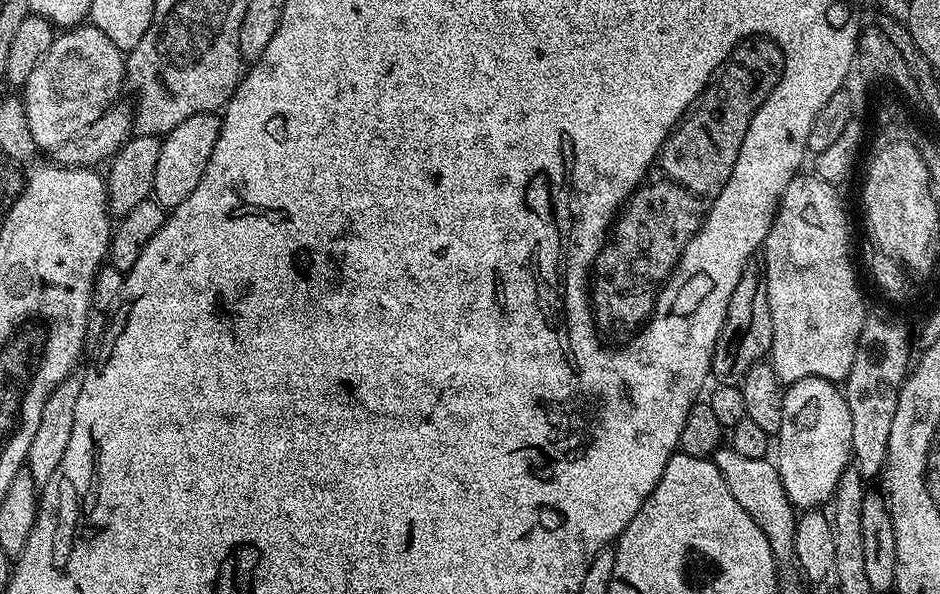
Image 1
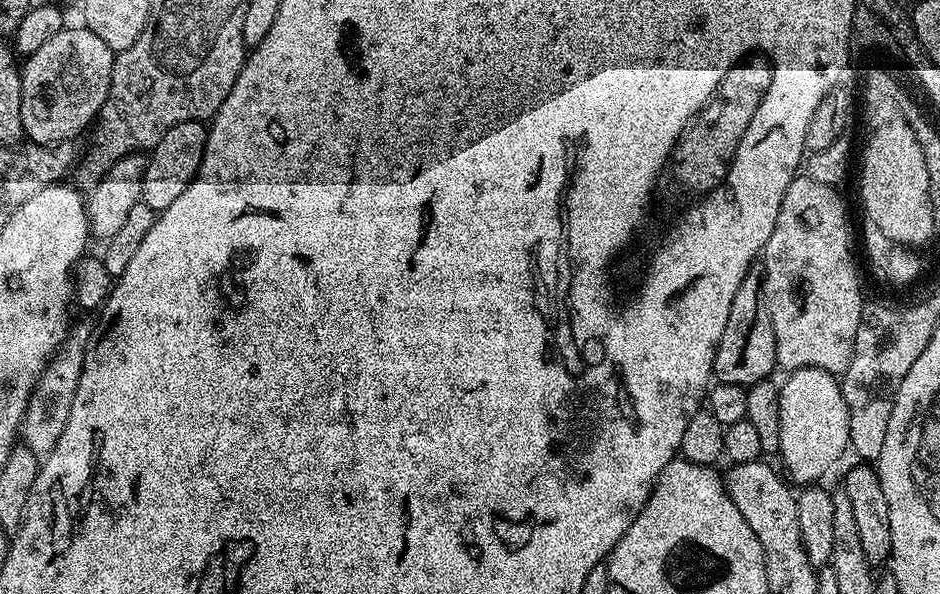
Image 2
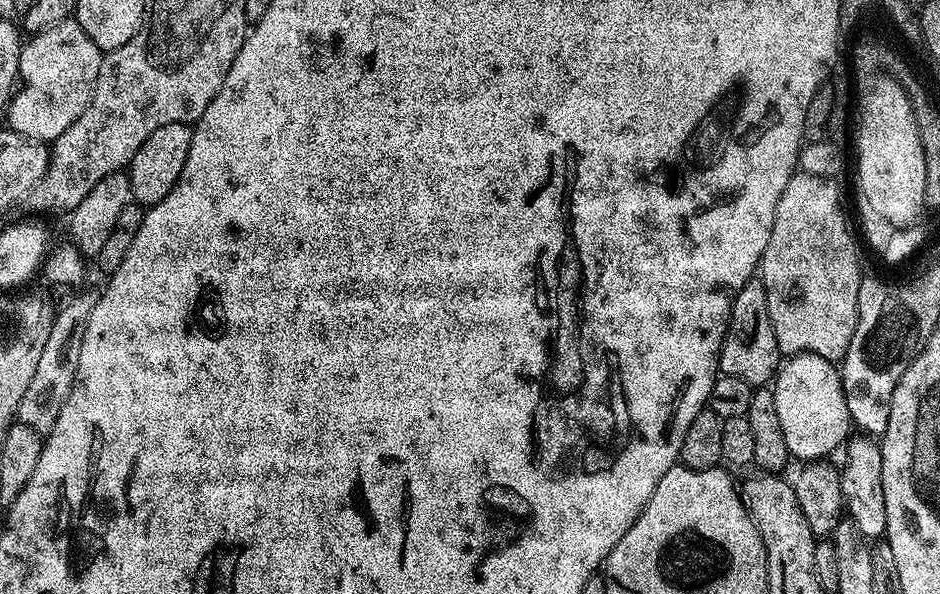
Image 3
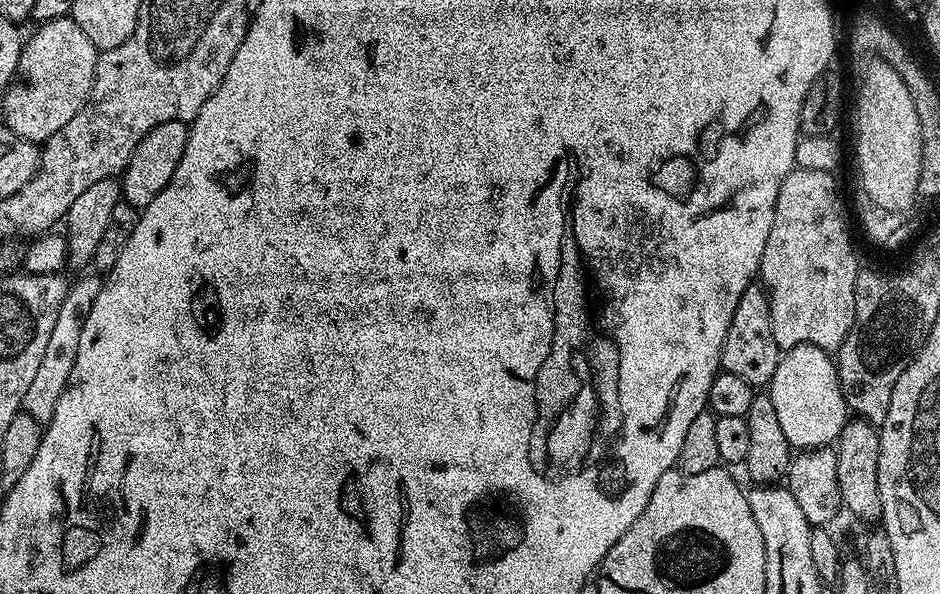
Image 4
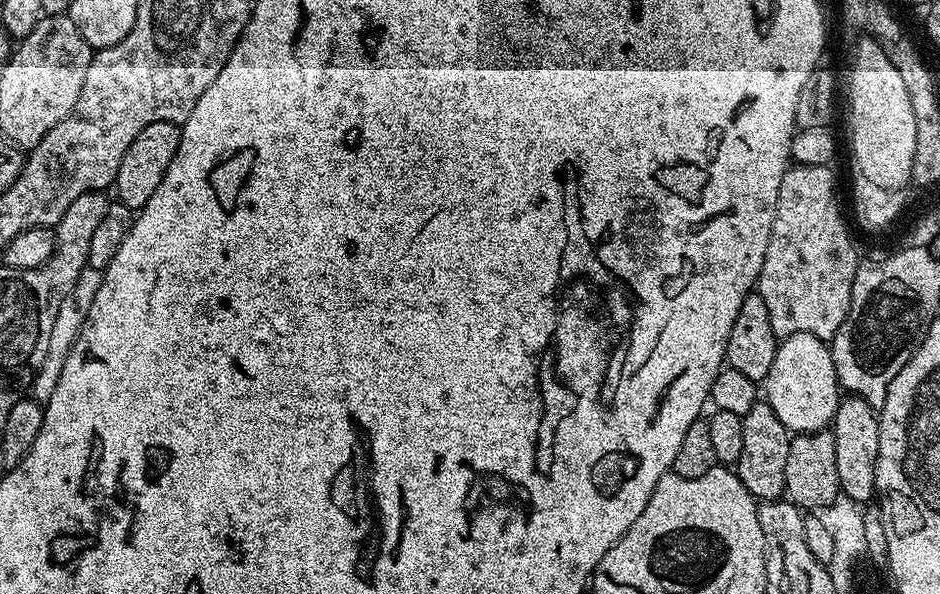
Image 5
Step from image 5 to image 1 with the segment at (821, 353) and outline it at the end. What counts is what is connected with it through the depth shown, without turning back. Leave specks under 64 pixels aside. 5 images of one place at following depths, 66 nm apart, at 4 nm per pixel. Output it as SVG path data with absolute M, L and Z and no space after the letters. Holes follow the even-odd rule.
M802 378L787 385L783 393L780 449L776 456L774 452L774 463L792 507L816 510L832 500L838 480L852 460L850 406L843 391L826 378Z

